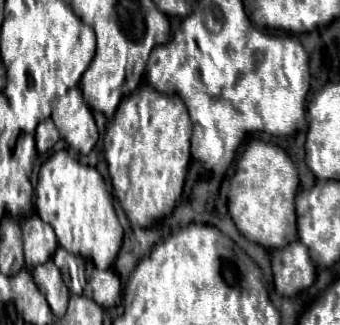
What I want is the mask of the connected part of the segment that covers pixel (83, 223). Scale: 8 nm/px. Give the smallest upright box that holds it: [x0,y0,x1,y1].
[35,150,123,269]

